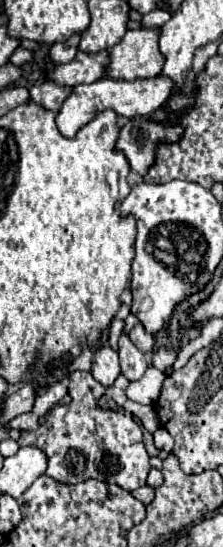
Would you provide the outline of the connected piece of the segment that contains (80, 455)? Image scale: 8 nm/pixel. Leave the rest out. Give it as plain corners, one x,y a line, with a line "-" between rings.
74,371
70,377
70,389
68,395
72,397
72,401
68,405
56,405
48,415
46,421
34,429
34,431
22,431
18,445
36,445
40,447
46,457
48,457
48,469
46,475
54,477
60,483
82,483
90,477
106,481
106,483
116,483
126,491
134,491
142,485
146,485
146,477
150,471
150,463
148,463
148,453
144,449
142,443
142,429
136,423
136,419
132,415
124,415
124,413
116,413
112,409
102,409
98,407
98,399
106,393
106,387
102,383
98,383
92,373
86,371

